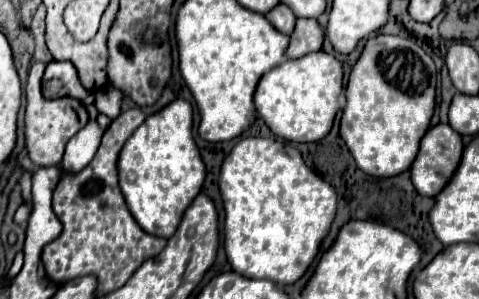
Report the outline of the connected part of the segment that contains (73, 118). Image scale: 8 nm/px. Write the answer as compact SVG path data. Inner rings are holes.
M34 62L30 68L28 84L26 84L26 114L24 114L24 138L28 156L36 166L60 166L64 156L66 142L89 121L89 115L84 104L74 98L56 98L56 100L44 100L40 82L42 72L46 64Z

